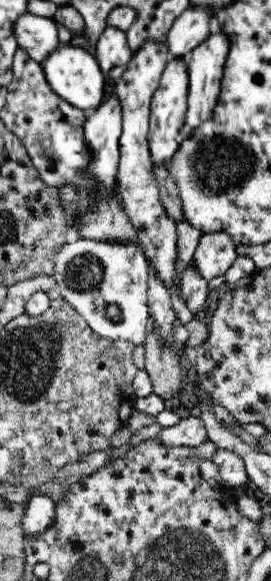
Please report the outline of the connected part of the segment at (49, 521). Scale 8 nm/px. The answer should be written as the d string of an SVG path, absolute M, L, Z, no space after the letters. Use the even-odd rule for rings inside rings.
M34 494L25 504L22 527L25 536L31 538L35 533L45 530L55 522L56 503L46 495Z

